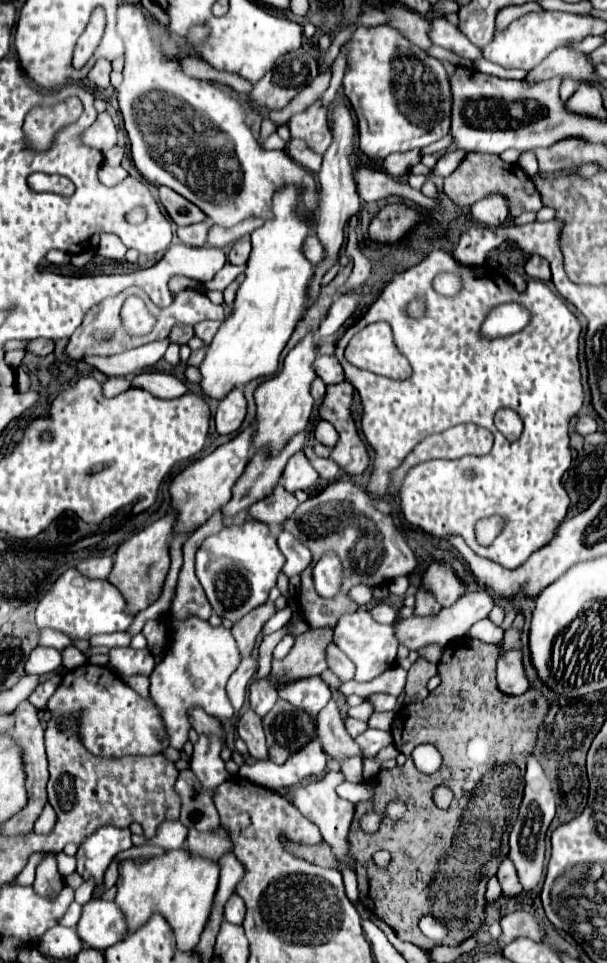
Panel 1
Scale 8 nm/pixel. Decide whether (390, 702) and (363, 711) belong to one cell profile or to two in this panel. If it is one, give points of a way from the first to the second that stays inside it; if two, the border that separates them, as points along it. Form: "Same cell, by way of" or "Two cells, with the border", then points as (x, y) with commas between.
Two cells, with the border (365, 701), (368, 701), (373, 705), (374, 711)

